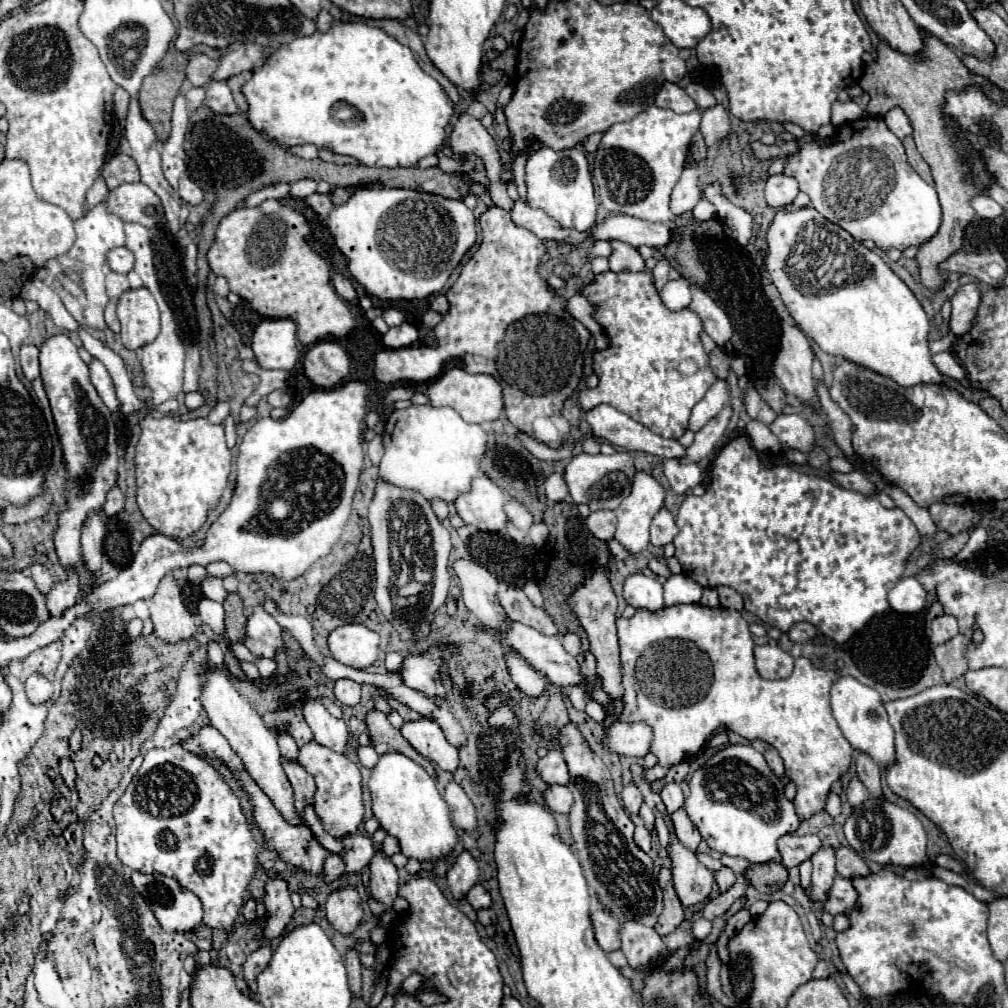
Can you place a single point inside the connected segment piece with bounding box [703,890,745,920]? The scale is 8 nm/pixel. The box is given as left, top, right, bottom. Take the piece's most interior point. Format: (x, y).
(721, 904)

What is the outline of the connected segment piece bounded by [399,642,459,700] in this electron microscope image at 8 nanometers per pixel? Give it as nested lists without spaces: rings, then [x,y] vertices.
[[[437,642],[421,654],[407,654],[399,672],[403,684],[427,698],[447,700],[447,686],[443,684],[441,676],[447,658],[455,654],[459,654],[459,644],[455,642]]]

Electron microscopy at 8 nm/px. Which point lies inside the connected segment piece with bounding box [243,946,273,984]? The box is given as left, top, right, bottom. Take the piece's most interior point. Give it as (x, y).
(257, 962)

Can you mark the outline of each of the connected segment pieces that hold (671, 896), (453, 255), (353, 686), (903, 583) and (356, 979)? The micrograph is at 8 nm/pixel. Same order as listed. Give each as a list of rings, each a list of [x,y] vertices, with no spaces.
[[[661,868],[659,876],[657,876],[661,890],[663,890],[663,912],[655,924],[655,930],[665,936],[669,932],[673,932],[681,922],[683,922],[683,908],[681,902],[673,890],[673,882],[671,882],[671,870],[669,868]]]
[[[375,186],[375,188],[359,188],[355,190],[355,194],[341,206],[335,206],[333,212],[329,214],[327,220],[327,228],[331,232],[331,236],[335,238],[337,248],[345,254],[347,258],[347,266],[351,276],[371,294],[377,296],[381,300],[423,300],[427,296],[439,294],[449,278],[449,274],[455,270],[455,266],[461,262],[463,254],[475,244],[477,234],[475,234],[475,218],[473,212],[463,204],[463,200],[451,200],[451,198],[443,198],[443,196],[435,196],[435,194],[427,194],[427,192],[419,192],[419,190],[401,190],[401,188],[387,188],[387,186]]]
[[[337,680],[333,692],[341,704],[355,706],[359,702],[359,696],[361,696],[361,686],[353,680]]]
[[[901,578],[889,592],[889,606],[895,612],[917,614],[927,604],[927,592],[917,582],[917,578]]]
[[[351,948],[345,956],[345,968],[347,968],[347,978],[349,978],[349,988],[355,998],[361,998],[361,962],[357,952]]]

